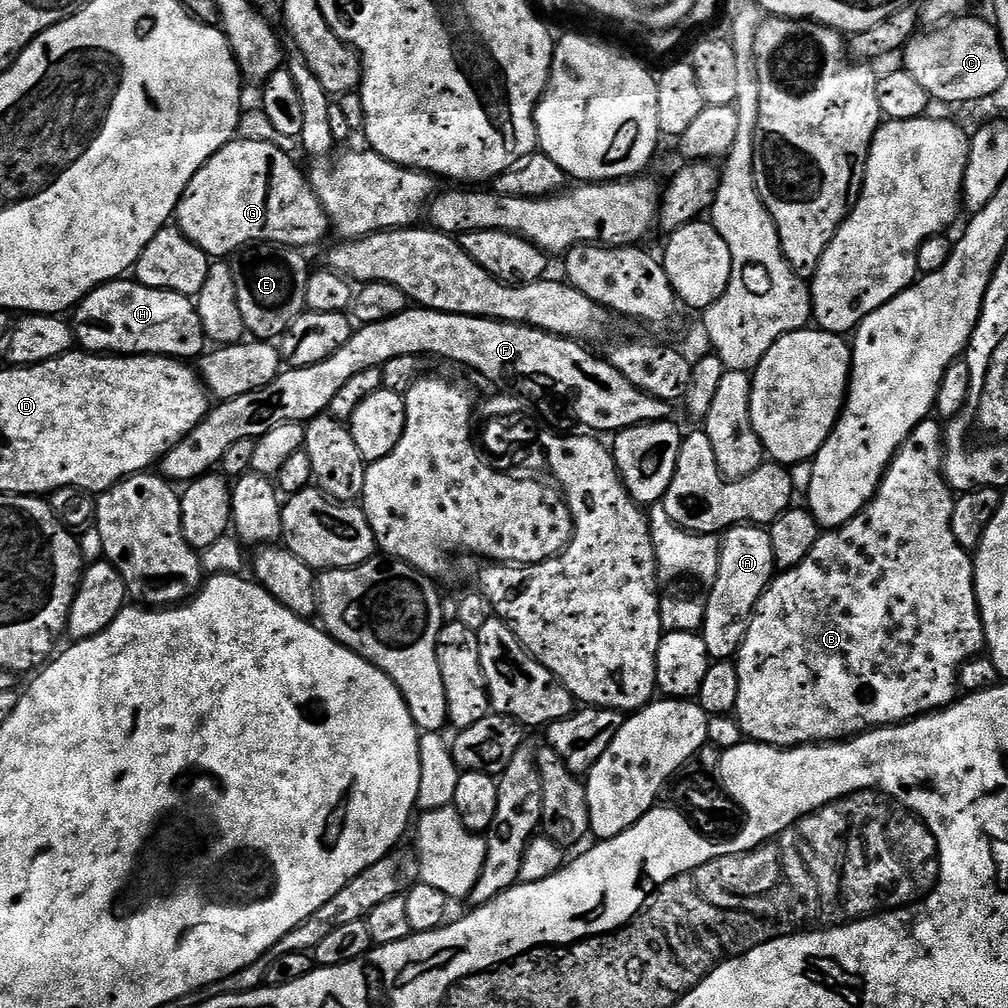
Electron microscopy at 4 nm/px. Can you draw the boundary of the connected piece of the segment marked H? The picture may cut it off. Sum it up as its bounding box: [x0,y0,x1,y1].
[70,278,206,362]

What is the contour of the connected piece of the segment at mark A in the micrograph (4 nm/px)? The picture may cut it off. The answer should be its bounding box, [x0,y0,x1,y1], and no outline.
[702,524,777,661]

